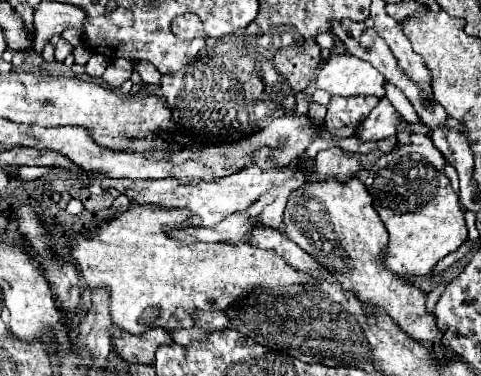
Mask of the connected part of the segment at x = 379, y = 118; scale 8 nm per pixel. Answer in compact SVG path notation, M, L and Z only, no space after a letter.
M382 99L374 109L372 115L358 127L356 137L362 141L380 141L396 133L396 125L400 121L398 111L388 103L388 99Z

